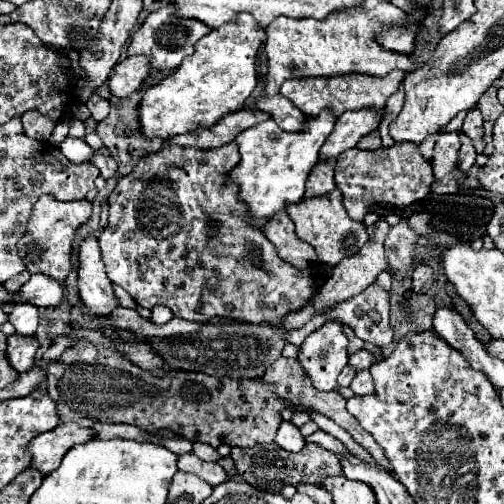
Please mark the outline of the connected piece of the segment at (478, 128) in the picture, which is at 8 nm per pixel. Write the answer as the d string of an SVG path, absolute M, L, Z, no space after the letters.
M479 109L469 111L469 115L465 117L465 123L463 123L463 133L469 135L471 139L483 137L483 117L481 117Z

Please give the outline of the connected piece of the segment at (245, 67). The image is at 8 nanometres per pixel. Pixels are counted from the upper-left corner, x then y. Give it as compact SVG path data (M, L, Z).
M237 15L231 23L221 25L219 29L213 29L209 35L199 39L195 43L195 53L183 59L173 75L165 77L161 83L145 91L145 97L139 105L139 121L141 121L141 131L145 133L145 137L163 141L167 137L189 133L199 127L213 127L225 115L243 109L245 99L251 95L251 91L257 85L255 61L257 61L259 47L265 43L265 39L267 39L265 29L261 29L255 23L255 19L251 19L251 15Z

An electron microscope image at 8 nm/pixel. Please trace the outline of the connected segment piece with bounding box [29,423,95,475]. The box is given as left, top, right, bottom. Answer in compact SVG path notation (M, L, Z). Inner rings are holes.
M59 423L55 429L35 437L29 445L33 453L33 467L37 467L43 475L51 473L59 467L63 455L79 443L91 441L95 431L91 427L81 427L77 423Z

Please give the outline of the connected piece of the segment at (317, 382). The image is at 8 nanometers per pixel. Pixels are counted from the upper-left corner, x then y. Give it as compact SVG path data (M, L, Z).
M329 321L313 331L299 349L299 363L317 391L337 389L337 375L347 365L347 337L343 325Z

